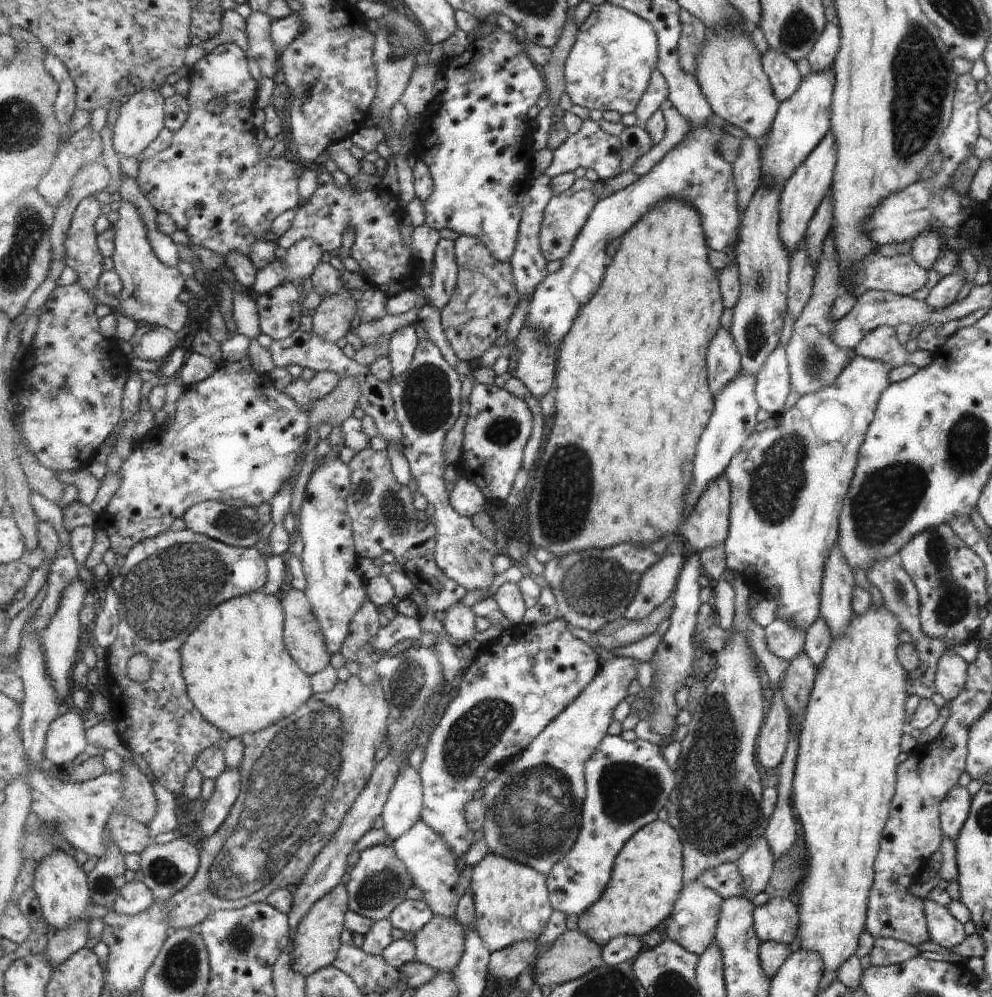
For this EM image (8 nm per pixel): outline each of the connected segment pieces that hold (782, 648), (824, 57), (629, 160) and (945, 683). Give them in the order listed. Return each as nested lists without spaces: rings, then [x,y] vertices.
[[[776,617],[765,629],[770,649],[778,659],[789,662],[802,650],[805,631],[787,619]]]
[[[829,23],[825,25],[820,37],[817,38],[806,57],[809,66],[814,71],[831,69],[837,49],[840,48],[839,26]]]
[[[627,126],[618,136],[621,140],[621,172],[631,170],[633,164],[653,148],[653,138],[644,127]]]
[[[945,649],[936,664],[934,687],[945,701],[959,694],[966,679],[967,663],[953,650]]]

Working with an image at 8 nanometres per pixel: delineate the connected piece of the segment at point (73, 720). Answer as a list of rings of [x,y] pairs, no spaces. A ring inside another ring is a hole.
[[[74,708],[63,716],[59,716],[47,732],[46,763],[61,768],[66,762],[72,761],[82,752],[89,750],[85,731],[83,718]]]

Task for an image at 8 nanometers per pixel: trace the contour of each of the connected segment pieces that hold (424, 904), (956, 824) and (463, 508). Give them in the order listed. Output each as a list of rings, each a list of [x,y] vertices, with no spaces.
[[[408,898],[393,910],[389,920],[395,928],[399,928],[405,933],[414,932],[417,934],[433,920],[434,916],[433,909],[427,901]]]
[[[955,785],[938,804],[938,819],[943,837],[953,839],[965,822],[970,805],[971,795],[966,787]]]
[[[462,475],[455,483],[450,493],[450,501],[453,508],[462,517],[469,518],[485,511],[488,504],[488,498],[484,495],[484,492],[467,475]]]

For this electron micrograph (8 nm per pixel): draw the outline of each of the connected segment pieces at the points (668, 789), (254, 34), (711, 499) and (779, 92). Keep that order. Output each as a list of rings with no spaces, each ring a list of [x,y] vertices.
[[[607,735],[602,741],[601,744],[595,749],[595,754],[587,761],[585,764],[586,772],[586,785],[587,792],[584,800],[584,817],[582,820],[582,829],[579,833],[579,836],[576,840],[576,845],[565,854],[565,856],[557,862],[555,866],[549,871],[548,874],[548,889],[550,890],[550,898],[552,900],[552,907],[555,910],[567,914],[576,914],[577,916],[587,912],[596,902],[599,902],[599,899],[603,896],[607,885],[612,877],[612,870],[614,869],[614,864],[617,858],[617,855],[621,852],[621,849],[624,848],[626,842],[633,838],[633,835],[636,832],[639,832],[644,826],[647,826],[649,823],[657,820],[659,812],[666,809],[669,804],[669,796],[671,792],[676,789],[677,786],[677,775],[675,768],[673,768],[668,760],[664,757],[664,749],[662,749],[658,744],[649,742],[642,739],[636,739],[635,741],[627,741],[623,736],[620,735]]]
[[[253,12],[246,20],[246,38],[249,40],[248,59],[256,74],[262,73],[267,78],[274,79],[277,70],[277,58],[280,53],[275,50],[271,38],[271,17],[268,14]]]
[[[723,473],[701,493],[694,511],[683,522],[679,530],[681,537],[690,548],[702,552],[710,546],[725,543],[730,533],[732,512],[732,482]]]
[[[771,48],[762,55],[762,63],[769,80],[772,82],[777,102],[780,103],[789,98],[801,80],[795,63],[785,53],[777,52]]]

